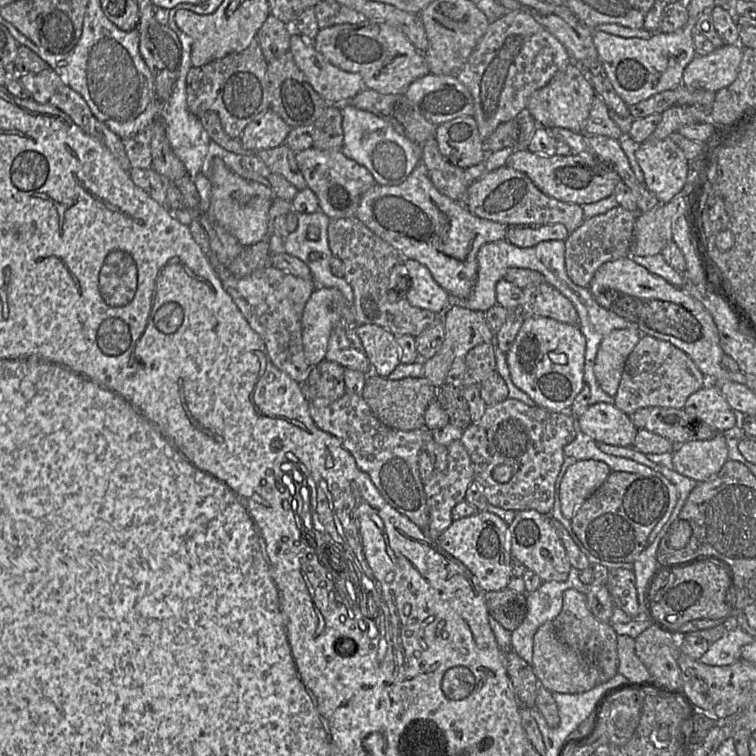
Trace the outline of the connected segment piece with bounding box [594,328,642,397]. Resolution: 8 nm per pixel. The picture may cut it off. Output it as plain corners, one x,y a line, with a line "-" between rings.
639,329
612,330
600,343
594,364
596,379
608,395
614,397
626,360
642,333

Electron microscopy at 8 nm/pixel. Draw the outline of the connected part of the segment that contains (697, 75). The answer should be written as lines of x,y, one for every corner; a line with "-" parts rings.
737,43
716,48
712,53
695,55
683,72
681,85
688,90
718,91
738,76
743,47

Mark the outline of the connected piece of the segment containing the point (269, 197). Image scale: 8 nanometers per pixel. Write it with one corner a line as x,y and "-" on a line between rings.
215,158
211,174
211,203
207,211
244,247
263,240
269,234
269,210
276,198
274,190
263,184
242,178
221,158

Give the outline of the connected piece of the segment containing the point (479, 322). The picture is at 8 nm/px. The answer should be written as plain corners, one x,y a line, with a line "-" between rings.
449,306
442,317
444,325
442,346
431,359
423,362
424,378
436,388
445,383
447,374
455,360
464,359
468,351
477,345
493,343
493,334
486,323
484,312
460,306

